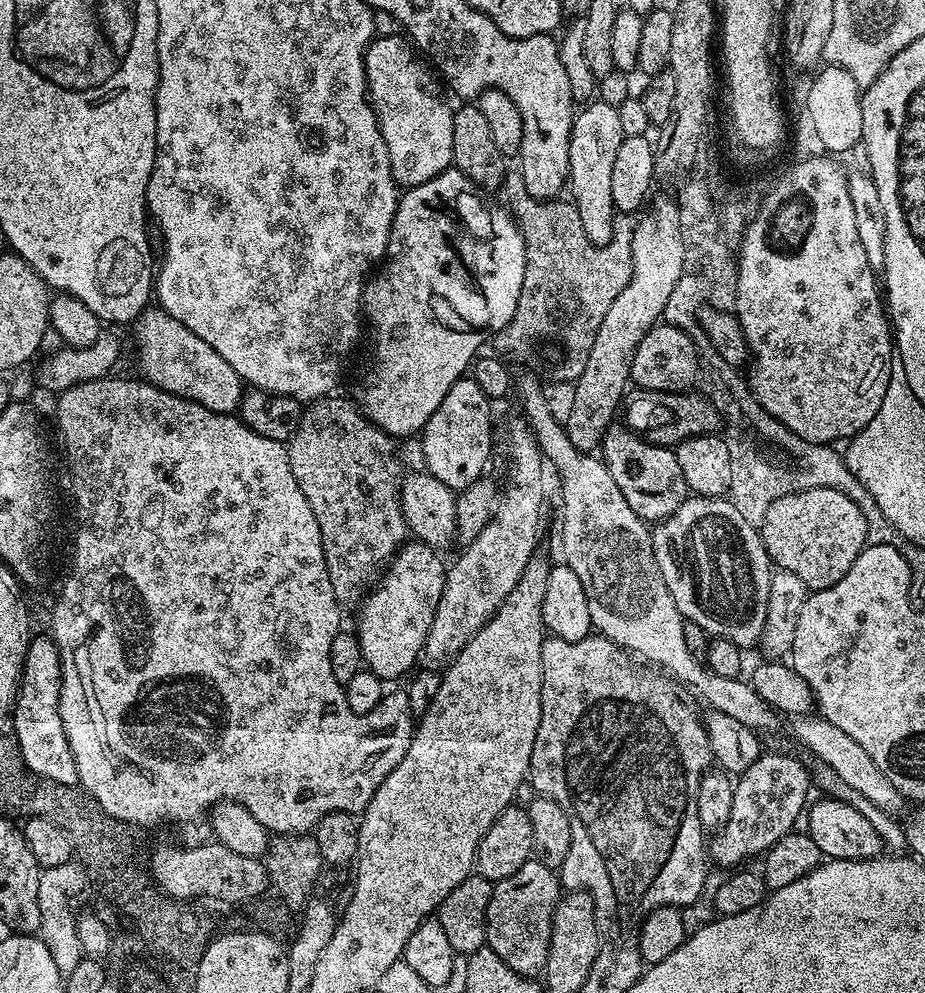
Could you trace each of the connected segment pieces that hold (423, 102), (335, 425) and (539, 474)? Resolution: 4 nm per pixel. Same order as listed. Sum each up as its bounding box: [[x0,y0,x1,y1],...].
[[364,35,454,189],[287,394,410,606],[422,419,546,666]]

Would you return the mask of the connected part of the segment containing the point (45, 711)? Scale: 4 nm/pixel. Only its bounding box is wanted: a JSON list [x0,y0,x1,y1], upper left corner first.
[12,635,79,785]

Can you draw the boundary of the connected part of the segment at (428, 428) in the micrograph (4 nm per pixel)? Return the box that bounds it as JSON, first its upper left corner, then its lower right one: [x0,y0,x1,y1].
[419,378,492,490]

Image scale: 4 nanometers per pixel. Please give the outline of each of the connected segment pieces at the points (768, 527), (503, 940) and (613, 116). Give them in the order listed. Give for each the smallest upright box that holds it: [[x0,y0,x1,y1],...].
[[758,488,868,592],[486,858,562,977],[568,98,624,244]]

